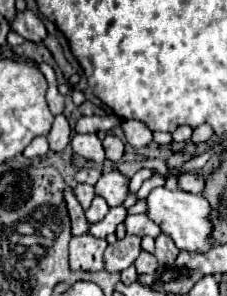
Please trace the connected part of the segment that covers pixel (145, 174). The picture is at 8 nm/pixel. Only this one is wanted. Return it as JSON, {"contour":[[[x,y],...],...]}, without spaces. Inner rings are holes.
{"contour":[[[143,168],[143,170],[139,170],[137,174],[134,174],[133,177],[129,180],[129,194],[135,194],[141,187],[141,182],[145,180],[145,178],[149,178],[149,176],[153,176],[155,174],[155,170],[149,170],[149,168]]]}

